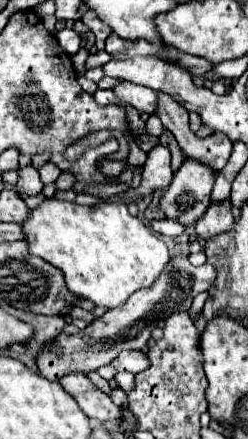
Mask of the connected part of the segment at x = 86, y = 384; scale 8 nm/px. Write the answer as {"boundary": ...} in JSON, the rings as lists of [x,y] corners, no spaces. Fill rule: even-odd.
{"boundary":[[[69,373],[61,377],[59,383],[77,401],[77,405],[87,417],[95,417],[99,421],[123,417],[121,407],[117,407],[109,395],[99,391],[85,373]]]}

